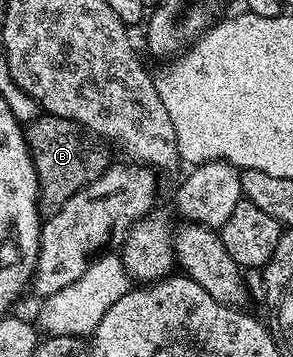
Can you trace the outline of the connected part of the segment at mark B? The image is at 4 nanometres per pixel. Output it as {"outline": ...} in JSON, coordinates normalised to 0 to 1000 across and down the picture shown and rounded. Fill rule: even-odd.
{"outline":[[[140,322],[116,331],[92,342],[82,387],[123,482],[130,513],[123,569],[137,580],[140,611],[150,613],[181,608],[212,580],[212,569],[225,569],[225,557],[321,513],[321,501],[345,496],[375,459],[365,429],[372,420],[352,403],[324,401],[328,406],[300,417],[304,387],[242,339],[208,328]]]}

